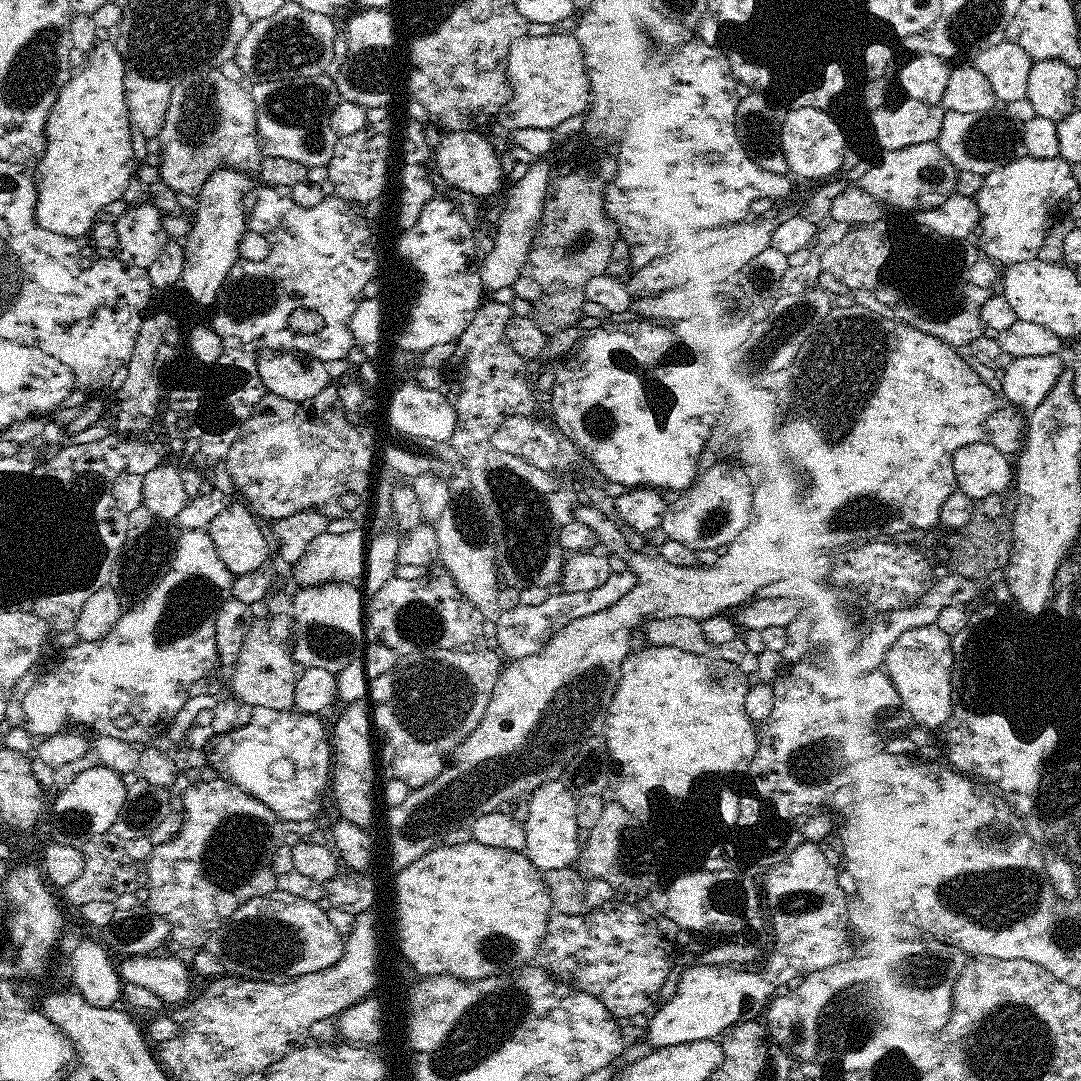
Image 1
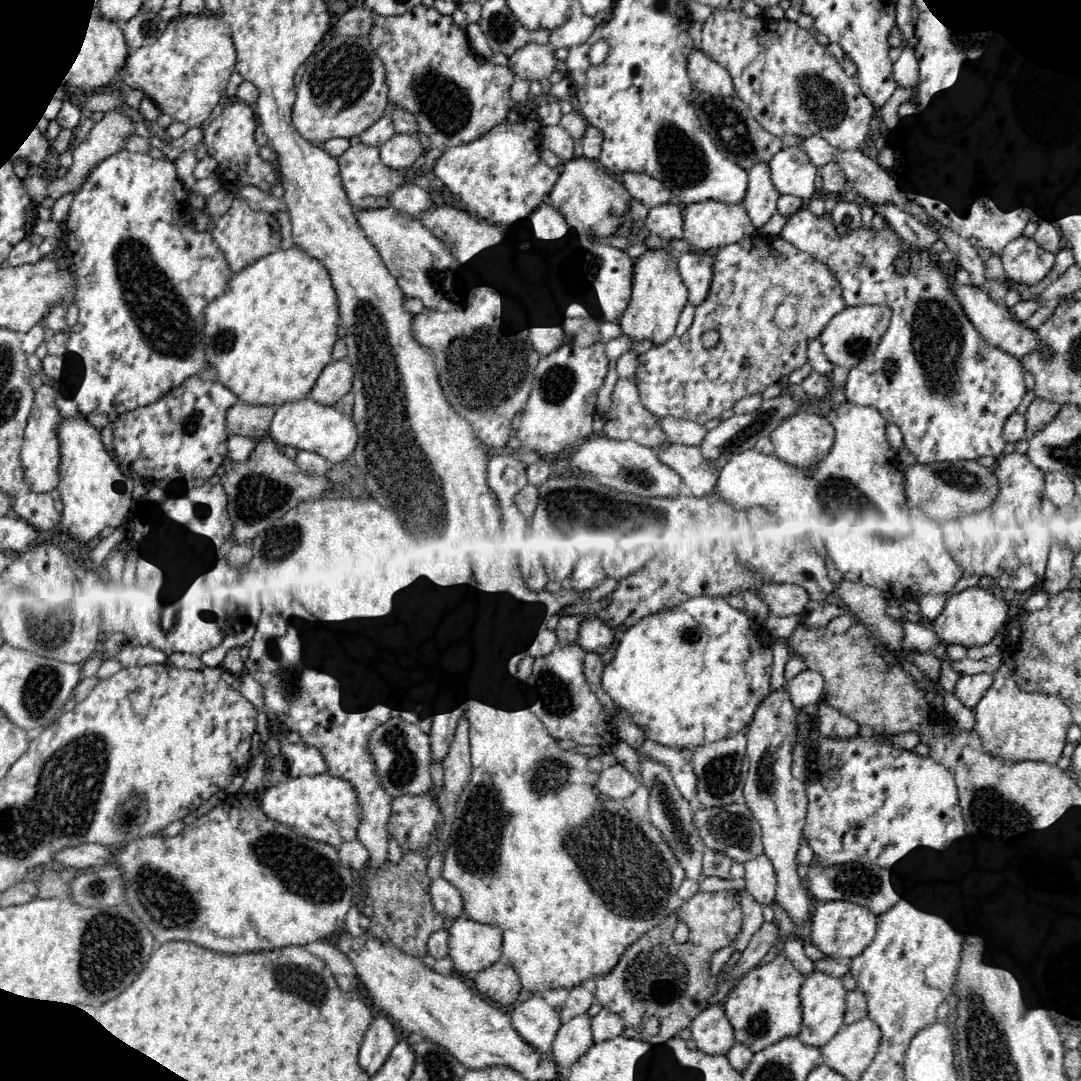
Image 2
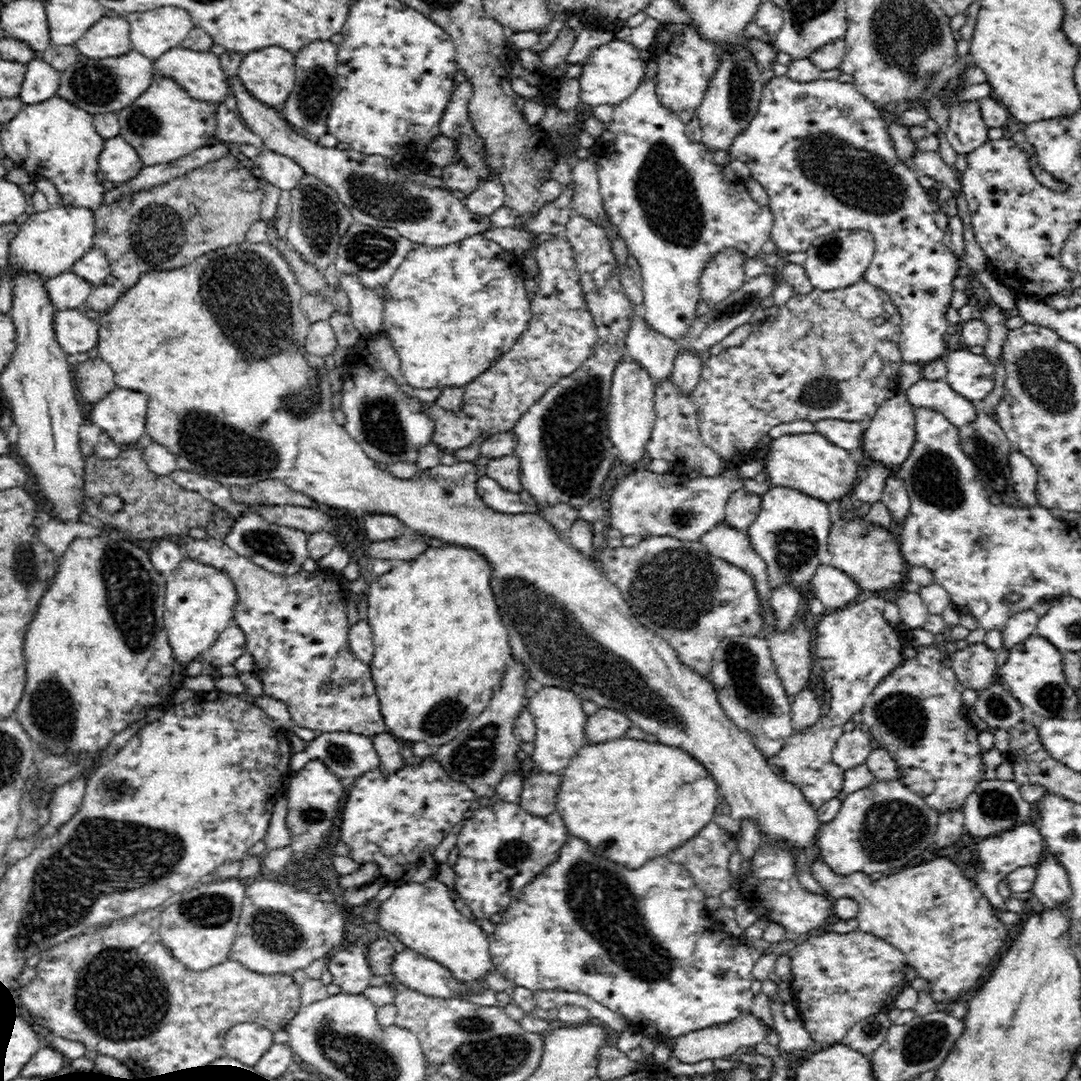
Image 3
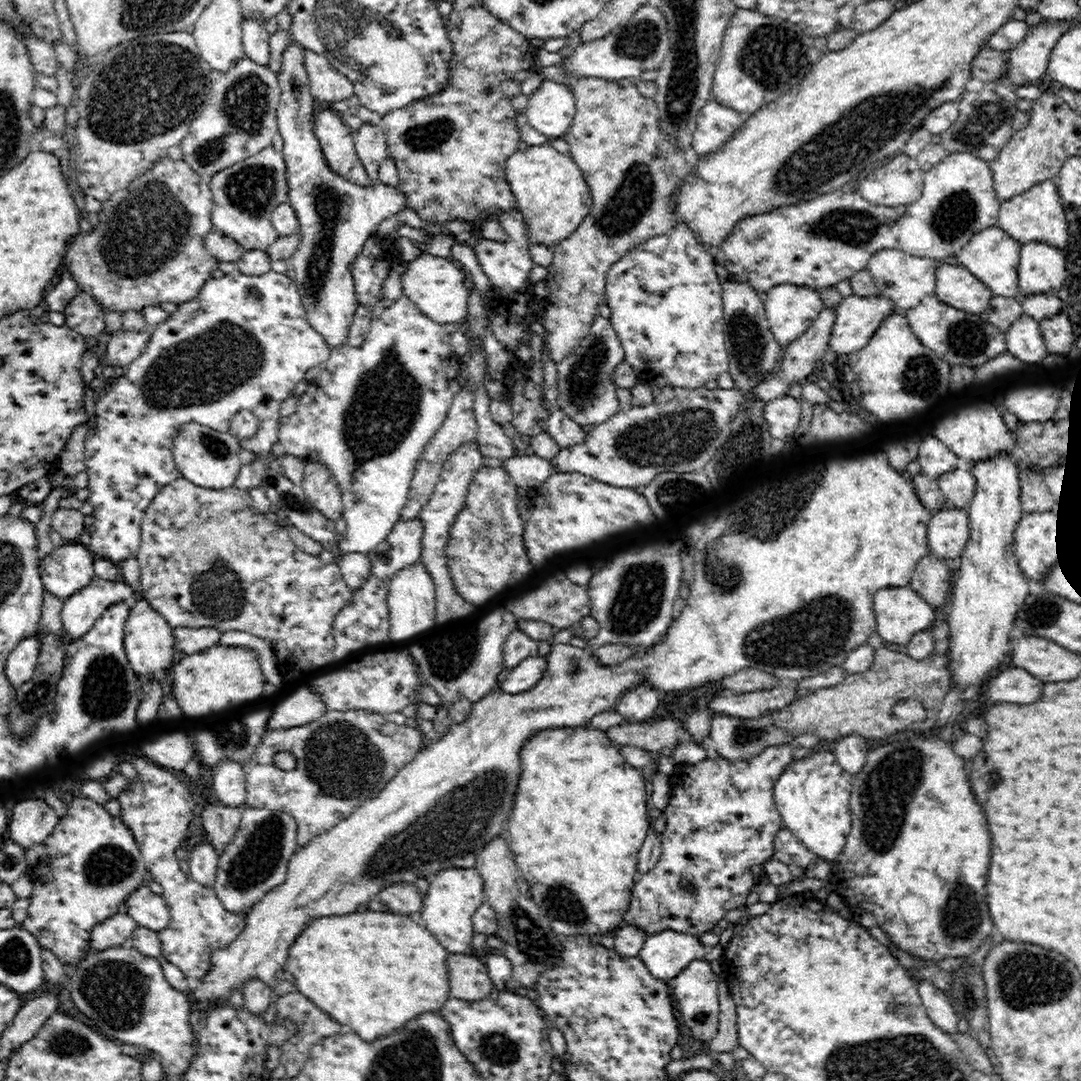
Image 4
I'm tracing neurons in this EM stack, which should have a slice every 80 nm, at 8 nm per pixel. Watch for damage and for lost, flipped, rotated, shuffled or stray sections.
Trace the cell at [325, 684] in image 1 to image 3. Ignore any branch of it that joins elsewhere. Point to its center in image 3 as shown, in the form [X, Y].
[834, 589]

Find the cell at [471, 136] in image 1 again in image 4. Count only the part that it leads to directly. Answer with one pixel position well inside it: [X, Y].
[435, 287]

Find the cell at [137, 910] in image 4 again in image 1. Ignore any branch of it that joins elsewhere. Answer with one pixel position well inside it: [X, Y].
[314, 860]

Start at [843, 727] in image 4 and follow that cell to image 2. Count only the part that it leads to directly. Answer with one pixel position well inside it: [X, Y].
[403, 919]

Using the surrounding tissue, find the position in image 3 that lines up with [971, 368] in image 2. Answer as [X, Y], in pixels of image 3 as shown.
[848, 138]

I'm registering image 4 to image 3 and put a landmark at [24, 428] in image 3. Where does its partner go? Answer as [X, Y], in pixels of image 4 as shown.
[999, 637]

